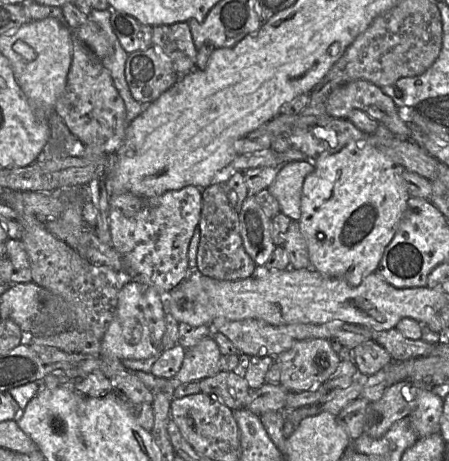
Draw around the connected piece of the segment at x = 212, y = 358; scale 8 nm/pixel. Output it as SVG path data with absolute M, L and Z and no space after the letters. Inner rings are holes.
M209 335L208 337L201 339L195 346L186 349L186 353L178 373L169 379L168 384L163 391L154 392L164 392L171 395L171 393L182 384L200 381L214 376L220 371L221 353L215 340L211 337L211 335Z

